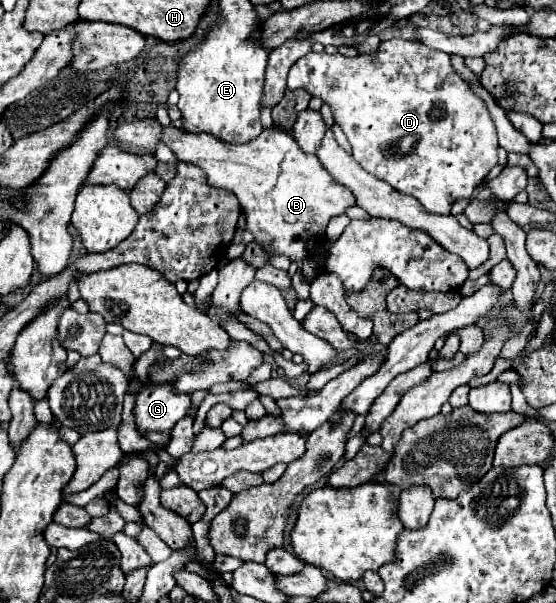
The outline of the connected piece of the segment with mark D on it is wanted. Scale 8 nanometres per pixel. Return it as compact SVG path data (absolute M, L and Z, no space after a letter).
M387 39L381 41L381 49L375 51L373 55L357 55L357 57L345 57L345 55L329 55L329 53L307 53L305 57L301 57L289 71L289 79L287 79L287 87L289 89L305 89L309 91L313 97L321 97L325 103L331 105L333 109L333 117L335 123L345 131L351 147L353 147L353 157L357 159L357 163L369 171L371 175L377 175L381 181L387 181L393 189L411 195L415 199L419 199L419 203L435 215L449 215L451 213L451 205L457 199L469 199L473 189L485 179L485 175L497 165L497 133L495 133L495 123L487 111L485 101L475 95L471 91L471 87L455 73L455 69L451 67L451 61L445 53L441 51L433 51L417 41L405 41L405 39Z

